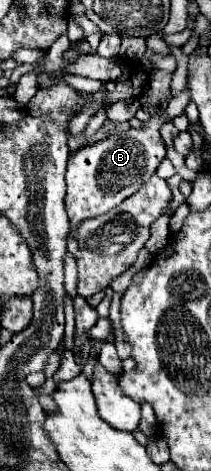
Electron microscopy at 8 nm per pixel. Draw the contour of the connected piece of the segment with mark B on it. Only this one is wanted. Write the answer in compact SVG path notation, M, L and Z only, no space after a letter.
M188 88L176 98L172 98L166 106L166 110L158 110L156 116L150 116L148 122L142 122L142 128L128 128L124 132L112 134L92 146L80 148L76 154L68 160L66 170L66 214L72 226L72 232L76 234L78 222L86 218L94 218L100 214L106 214L110 208L118 206L118 202L124 202L130 194L136 194L144 182L150 180L150 176L156 174L156 168L166 158L166 146L160 136L162 124L174 120L176 116L184 114L186 104L190 102Z

